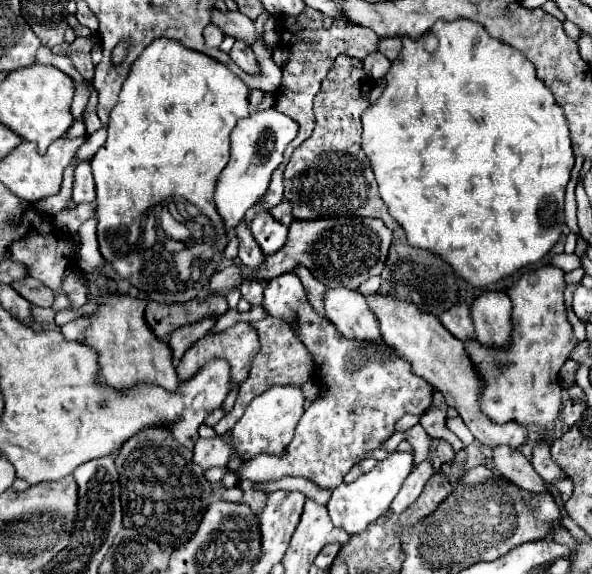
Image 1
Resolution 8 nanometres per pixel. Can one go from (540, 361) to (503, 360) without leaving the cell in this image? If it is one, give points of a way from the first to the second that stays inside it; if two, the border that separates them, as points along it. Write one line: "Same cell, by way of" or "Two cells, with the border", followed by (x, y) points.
Same cell, by way of (523, 357)

